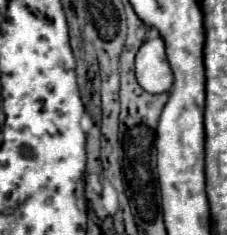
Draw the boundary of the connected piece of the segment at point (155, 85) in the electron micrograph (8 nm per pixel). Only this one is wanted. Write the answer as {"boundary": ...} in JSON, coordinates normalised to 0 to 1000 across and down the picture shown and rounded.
{"boundary":[[[696,153],[643,170],[599,230],[608,357],[661,400],[714,400],[758,374],[758,298],[722,221],[722,170]]]}

